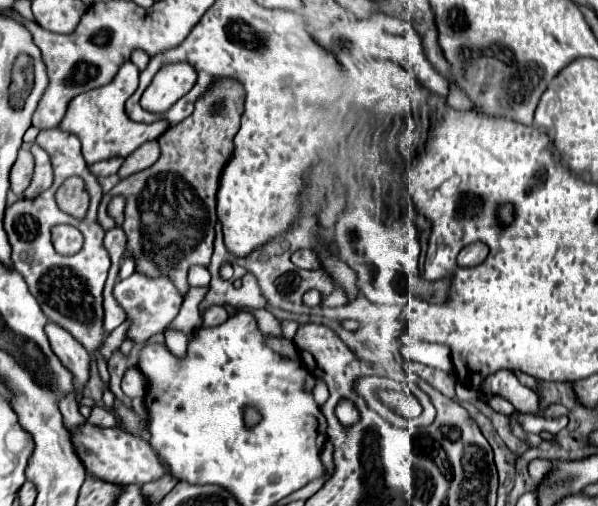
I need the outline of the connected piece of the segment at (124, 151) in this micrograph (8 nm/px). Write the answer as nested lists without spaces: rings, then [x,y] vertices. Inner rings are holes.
[[[127,61],[127,65],[121,65],[119,73],[115,75],[115,79],[111,83],[91,89],[91,91],[85,91],[85,93],[71,99],[67,113],[65,113],[59,127],[63,131],[75,133],[79,137],[87,165],[93,165],[93,163],[109,159],[109,157],[127,157],[139,145],[143,145],[145,141],[157,139],[167,129],[167,121],[135,123],[125,115],[125,101],[135,91],[137,81],[139,81],[137,67],[131,61]]]

